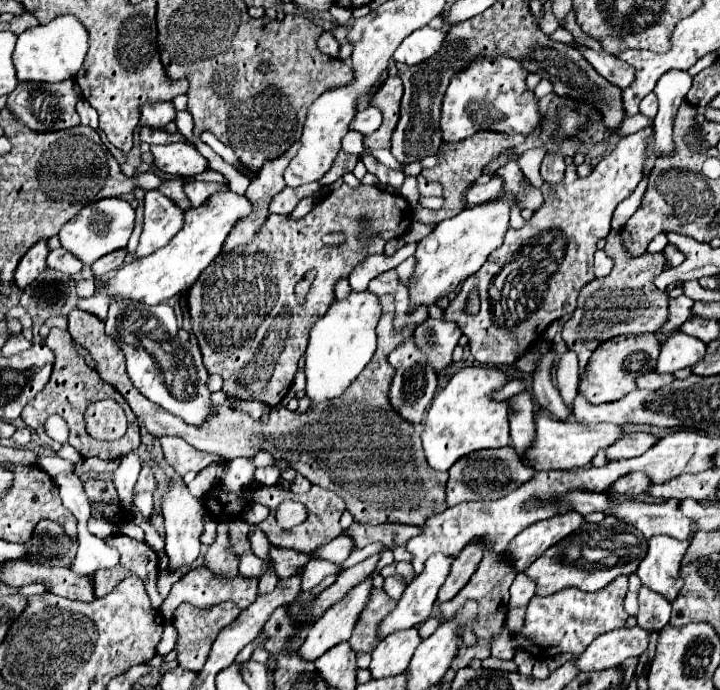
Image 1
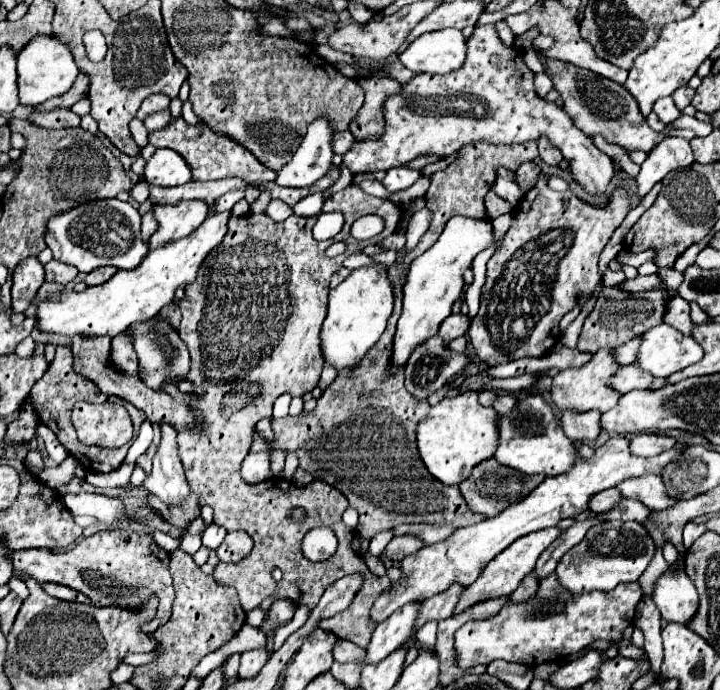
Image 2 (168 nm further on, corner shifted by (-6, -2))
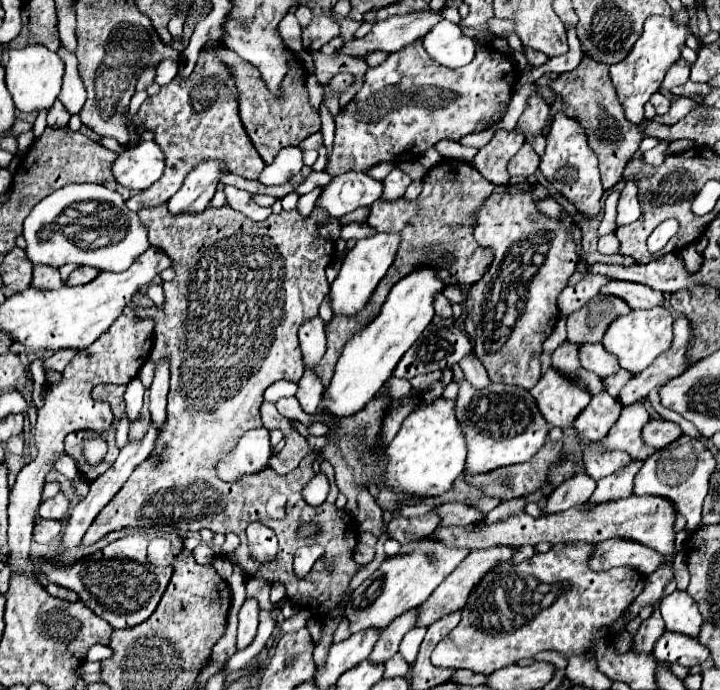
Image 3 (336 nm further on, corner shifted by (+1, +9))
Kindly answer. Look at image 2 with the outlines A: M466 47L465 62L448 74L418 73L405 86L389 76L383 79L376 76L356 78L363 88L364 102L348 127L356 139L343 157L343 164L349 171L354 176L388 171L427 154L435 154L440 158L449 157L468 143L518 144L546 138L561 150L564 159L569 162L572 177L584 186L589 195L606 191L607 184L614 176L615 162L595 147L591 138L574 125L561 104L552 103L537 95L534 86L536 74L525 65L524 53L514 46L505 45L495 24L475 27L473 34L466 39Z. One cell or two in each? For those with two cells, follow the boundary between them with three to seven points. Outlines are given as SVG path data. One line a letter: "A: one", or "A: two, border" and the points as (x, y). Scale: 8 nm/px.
A: two, border (402, 86), (384, 101), (385, 123), (381, 135), (377, 139), (356, 140)

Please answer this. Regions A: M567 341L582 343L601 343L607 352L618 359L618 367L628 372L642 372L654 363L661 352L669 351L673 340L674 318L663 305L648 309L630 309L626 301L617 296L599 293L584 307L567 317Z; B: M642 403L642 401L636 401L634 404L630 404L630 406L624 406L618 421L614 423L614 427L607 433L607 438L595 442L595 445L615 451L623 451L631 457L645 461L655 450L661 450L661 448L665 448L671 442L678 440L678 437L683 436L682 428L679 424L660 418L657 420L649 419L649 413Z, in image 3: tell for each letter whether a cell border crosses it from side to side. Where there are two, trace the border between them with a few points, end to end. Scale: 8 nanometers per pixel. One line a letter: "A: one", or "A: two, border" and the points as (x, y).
A: two, border (631, 311), (621, 314), (608, 325), (601, 338), (601, 342)
B: two, border (649, 419), (641, 428), (640, 435), (655, 449)

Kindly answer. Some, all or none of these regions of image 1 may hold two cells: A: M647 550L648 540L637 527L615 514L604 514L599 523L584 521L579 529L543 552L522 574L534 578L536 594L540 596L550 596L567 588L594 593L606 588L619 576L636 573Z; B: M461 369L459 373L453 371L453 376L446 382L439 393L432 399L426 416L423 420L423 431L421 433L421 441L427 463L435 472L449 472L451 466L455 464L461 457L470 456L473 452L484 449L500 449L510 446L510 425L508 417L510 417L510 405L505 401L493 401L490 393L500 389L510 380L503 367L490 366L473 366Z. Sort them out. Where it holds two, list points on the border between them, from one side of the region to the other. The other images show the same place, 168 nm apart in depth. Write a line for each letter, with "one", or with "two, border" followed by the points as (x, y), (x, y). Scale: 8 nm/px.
A: one
B: one

